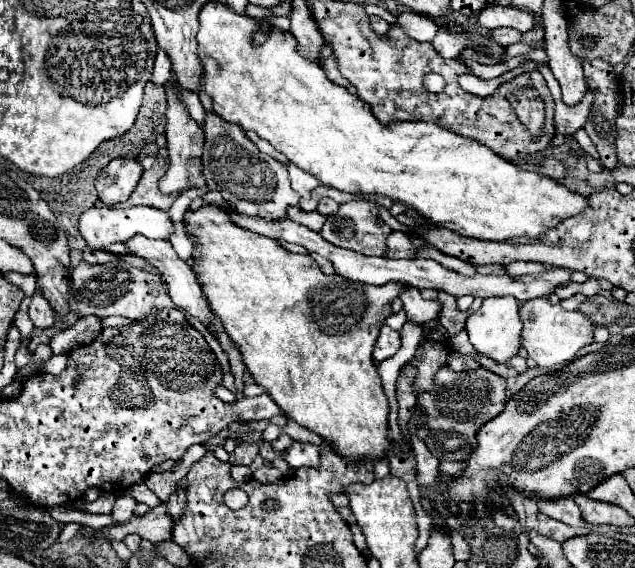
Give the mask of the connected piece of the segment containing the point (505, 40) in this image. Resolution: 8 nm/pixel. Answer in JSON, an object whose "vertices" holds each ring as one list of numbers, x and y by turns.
{"vertices":[[496,28,496,30,492,30,492,34,488,38,502,46,510,46,510,44,516,44,522,38,522,34,514,28]]}

